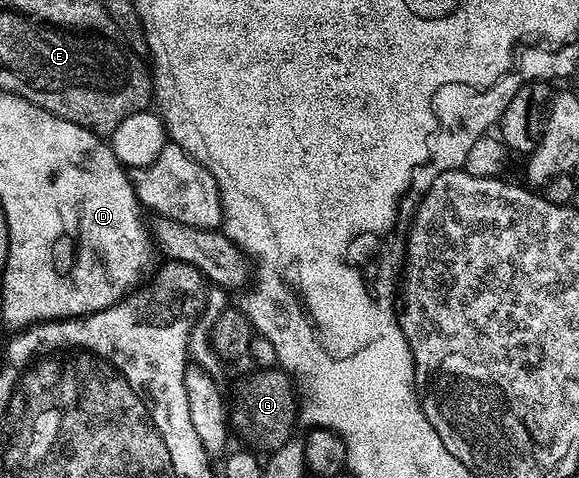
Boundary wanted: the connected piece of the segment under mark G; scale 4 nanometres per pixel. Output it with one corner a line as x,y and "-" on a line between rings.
255,368
252,371
235,398
233,414
243,418
247,425
247,438
256,451
274,452
292,441
291,429
297,426
297,390
292,375
282,368

